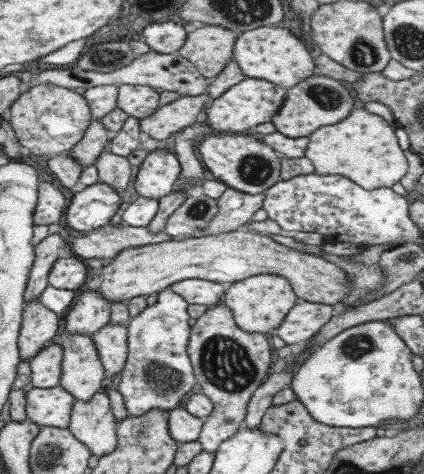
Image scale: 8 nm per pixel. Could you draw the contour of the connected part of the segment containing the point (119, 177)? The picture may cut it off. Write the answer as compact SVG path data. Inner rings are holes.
M101 151L93 165L97 170L97 182L108 184L116 194L126 190L126 184L130 180L130 163L124 156Z

